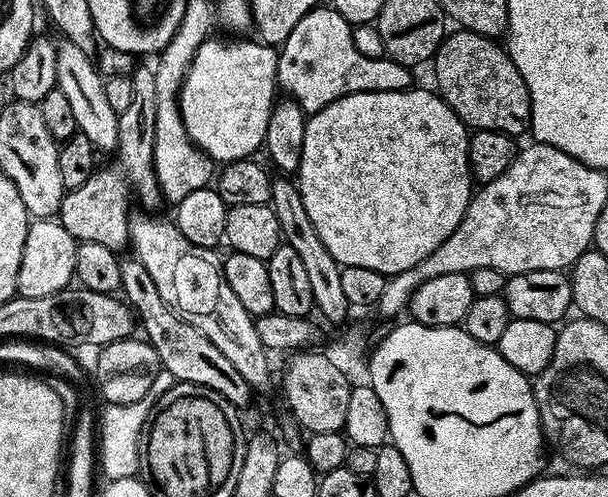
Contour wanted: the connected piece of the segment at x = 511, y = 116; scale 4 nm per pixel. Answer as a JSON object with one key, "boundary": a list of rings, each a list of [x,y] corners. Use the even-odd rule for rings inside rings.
{"boundary":[[[455,29],[435,50],[433,68],[438,94],[461,117],[463,124],[477,131],[500,131],[512,137],[531,125],[529,89],[506,50],[481,33]],[[455,31],[455,32],[454,32]],[[499,46],[499,47],[498,47]],[[439,86],[439,87],[438,87]]]}

